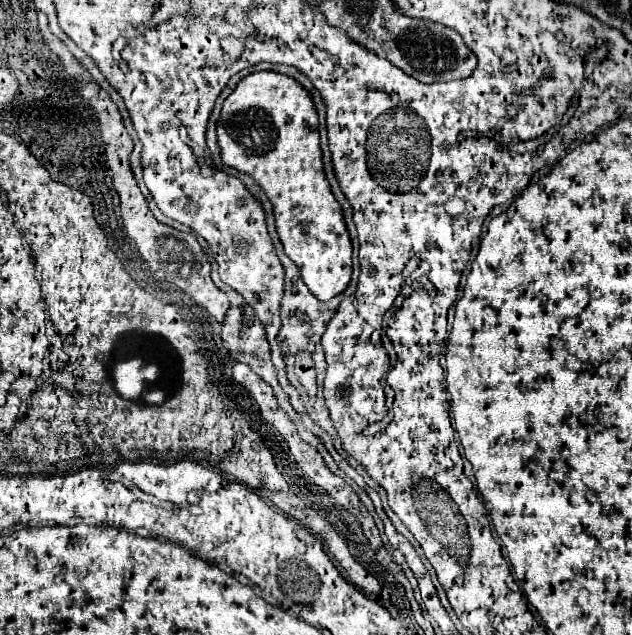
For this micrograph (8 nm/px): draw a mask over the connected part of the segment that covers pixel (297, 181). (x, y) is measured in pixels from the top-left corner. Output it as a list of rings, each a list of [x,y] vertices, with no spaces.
[[[253,72],[227,96],[217,120],[221,160],[249,174],[273,204],[285,254],[301,270],[307,288],[323,302],[341,294],[351,280],[351,240],[323,172],[319,120],[309,92],[279,72]]]

